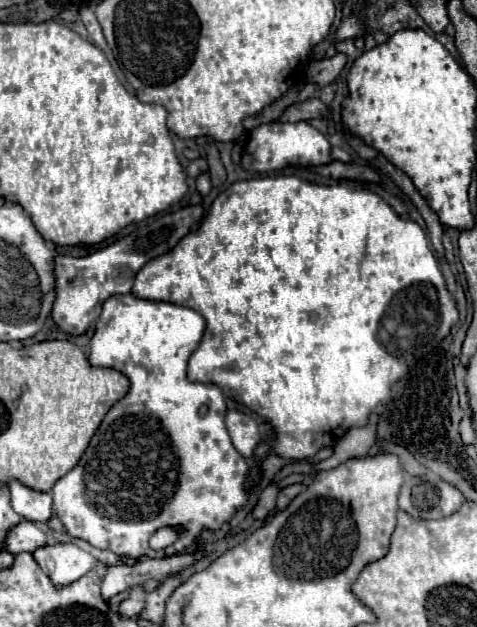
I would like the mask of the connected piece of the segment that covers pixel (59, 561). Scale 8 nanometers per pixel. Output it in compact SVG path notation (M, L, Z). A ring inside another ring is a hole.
M71 543L61 545L45 545L33 553L35 561L41 565L43 573L51 577L51 583L55 587L71 585L71 581L77 581L83 577L83 573L91 571L99 561L91 557L87 551L79 549Z

